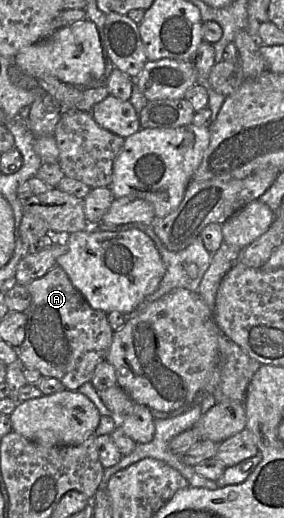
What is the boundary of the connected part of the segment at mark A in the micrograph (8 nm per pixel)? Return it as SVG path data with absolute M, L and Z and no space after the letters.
M58 265L24 287L31 295L31 302L23 312L26 315L25 339L16 348L18 359L25 369L37 370L43 377L56 378L65 390L76 391L81 385L91 381L96 366L106 360L114 334L107 314L93 309L73 286L67 273Z

